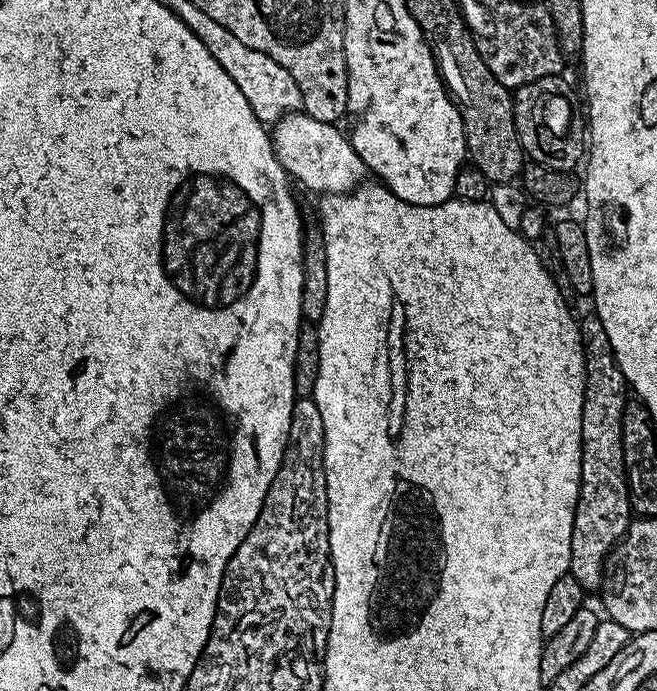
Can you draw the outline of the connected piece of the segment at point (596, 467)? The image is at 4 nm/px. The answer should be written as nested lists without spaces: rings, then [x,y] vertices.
[[[594,314],[579,321],[584,347],[584,401],[582,402],[582,474],[570,538],[570,575],[585,593],[592,594],[604,581],[604,563],[612,548],[624,537],[634,519],[628,497],[622,454],[622,414],[630,399],[630,389],[617,366],[610,338]]]

